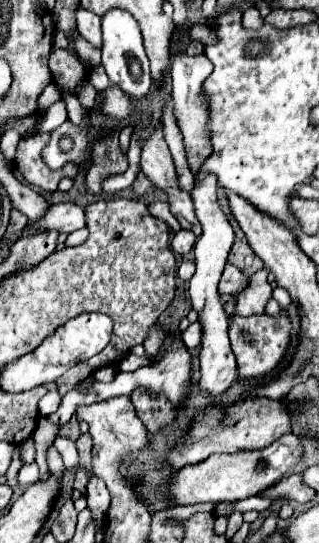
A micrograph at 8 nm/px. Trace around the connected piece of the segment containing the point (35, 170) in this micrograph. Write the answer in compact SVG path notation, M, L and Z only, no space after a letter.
M42 133L42 137L28 137L18 145L16 151L16 171L32 185L38 185L42 191L56 191L60 179L70 177L74 179L78 175L76 165L66 165L60 171L50 171L46 163L40 157L42 147L48 141L48 133Z

